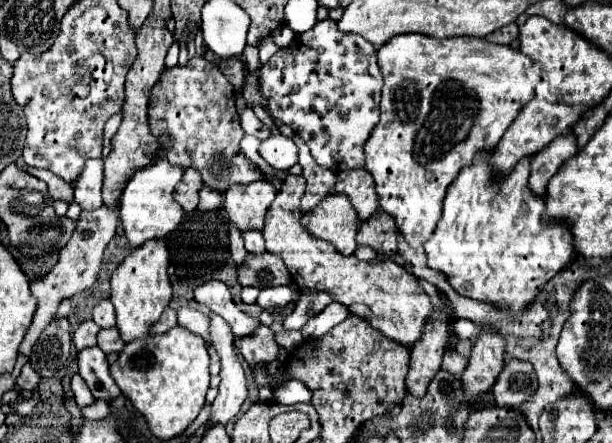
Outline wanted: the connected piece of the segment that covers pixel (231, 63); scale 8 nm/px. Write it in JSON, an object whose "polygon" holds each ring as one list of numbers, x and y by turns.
{"polygon":[[239,58,237,60,223,60,219,64,219,68,227,76,227,80,235,86,235,90,241,90,243,80,245,80,245,66,243,66,243,62]]}

